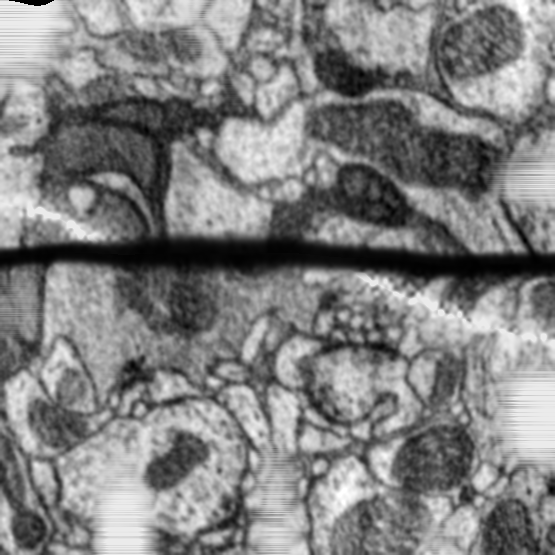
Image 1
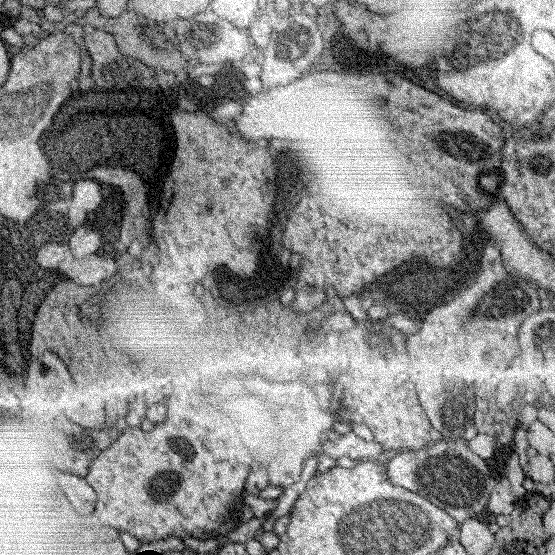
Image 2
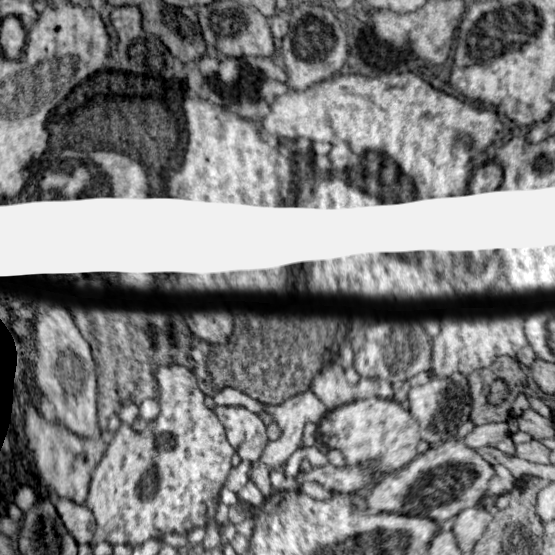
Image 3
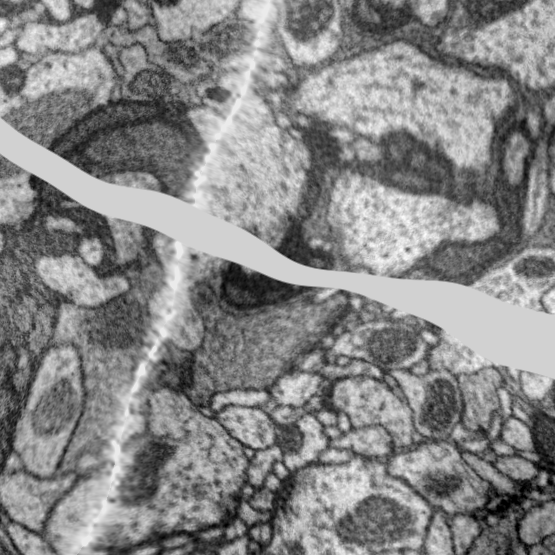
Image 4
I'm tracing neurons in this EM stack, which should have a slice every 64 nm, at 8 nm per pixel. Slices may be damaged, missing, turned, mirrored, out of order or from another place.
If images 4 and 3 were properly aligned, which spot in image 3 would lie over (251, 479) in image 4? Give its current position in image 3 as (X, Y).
(233, 483)

